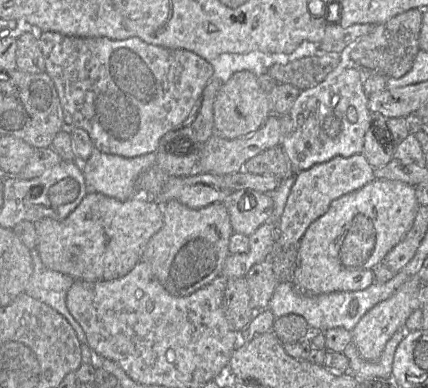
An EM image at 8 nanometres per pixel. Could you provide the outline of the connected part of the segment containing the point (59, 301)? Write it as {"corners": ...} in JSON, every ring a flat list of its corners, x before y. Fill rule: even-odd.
{"corners":[[30,250,32,274,25,288,25,294,37,299,61,314,71,325,80,344,87,344,84,331,66,306,66,295,75,281,72,277,47,268,37,251]]}

